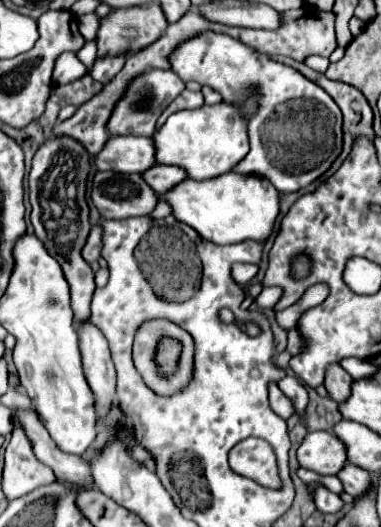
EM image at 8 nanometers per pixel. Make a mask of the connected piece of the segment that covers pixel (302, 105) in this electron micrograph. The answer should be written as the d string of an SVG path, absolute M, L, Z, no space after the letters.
M203 33L197 35L185 43L181 43L173 55L171 55L171 69L183 79L183 81L197 81L201 85L207 85L221 93L223 101L229 105L241 105L245 103L245 97L257 89L257 111L247 119L249 129L249 153L235 165L235 173L253 173L267 177L279 193L295 193L307 185L311 185L315 179L319 179L339 157L343 149L343 115L339 113L339 107L315 85L313 81L307 81L301 73L297 73L293 67L287 67L283 63L277 63L269 59L267 55L235 41L229 35L221 33Z

